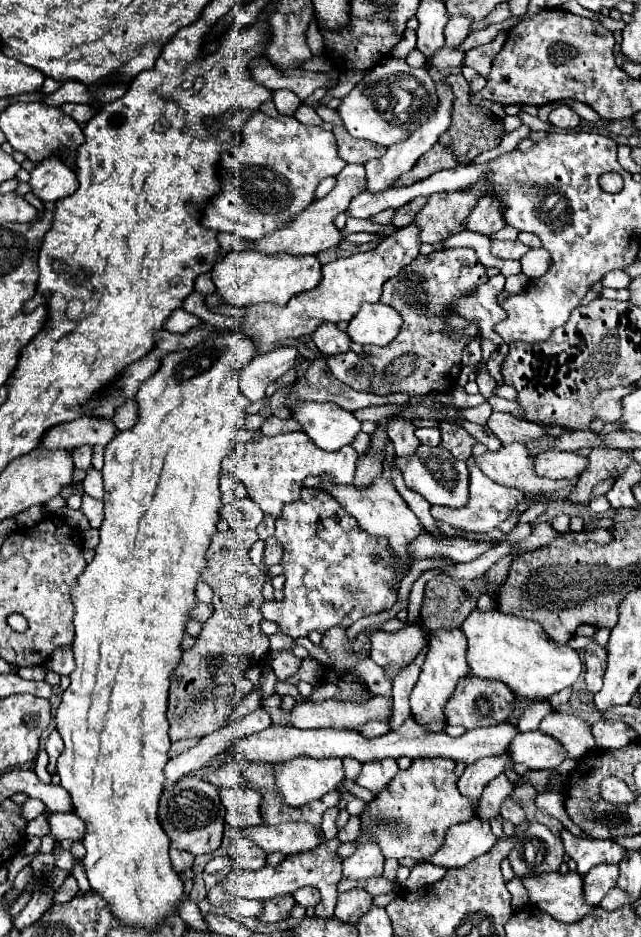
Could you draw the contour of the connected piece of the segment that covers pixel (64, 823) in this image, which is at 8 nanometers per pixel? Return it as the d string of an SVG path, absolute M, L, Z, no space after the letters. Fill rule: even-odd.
M75 813L69 815L51 815L51 835L59 839L69 839L69 841L81 841L85 835L85 823Z

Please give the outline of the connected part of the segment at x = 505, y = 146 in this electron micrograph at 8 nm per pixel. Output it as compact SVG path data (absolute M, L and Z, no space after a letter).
M521 125L521 127L515 131L505 135L503 139L501 139L499 147L495 147L495 149L491 149L491 151L485 151L483 155L477 155L475 159L471 159L471 163L487 163L487 161L491 161L491 159L495 159L495 157L499 157L499 155L503 155L503 153L507 153L507 151L513 151L513 149L519 145L519 141L528 137L530 132L529 127Z

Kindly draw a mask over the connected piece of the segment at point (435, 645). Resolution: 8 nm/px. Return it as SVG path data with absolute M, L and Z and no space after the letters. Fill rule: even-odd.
M461 629L441 631L441 635L431 635L429 651L419 673L419 681L411 691L411 715L425 731L431 731L431 733L443 731L443 727L447 725L447 719L443 713L445 703L455 691L457 681L467 673L469 673L469 667L465 663L465 635L461 635Z

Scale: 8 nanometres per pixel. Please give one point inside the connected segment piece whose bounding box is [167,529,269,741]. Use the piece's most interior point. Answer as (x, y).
(201, 695)

